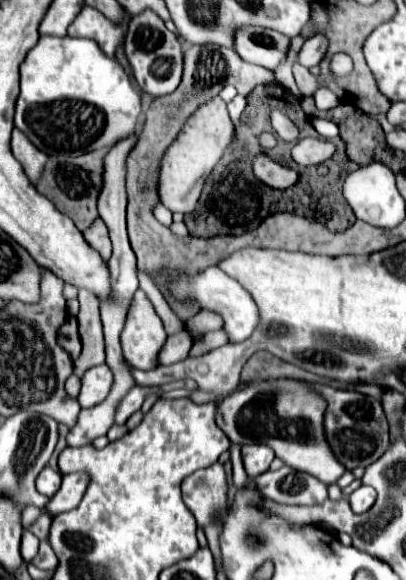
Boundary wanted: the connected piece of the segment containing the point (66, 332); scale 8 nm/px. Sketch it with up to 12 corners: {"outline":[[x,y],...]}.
{"outline":[[69,316],[57,344],[75,360],[81,354],[77,320]]}

